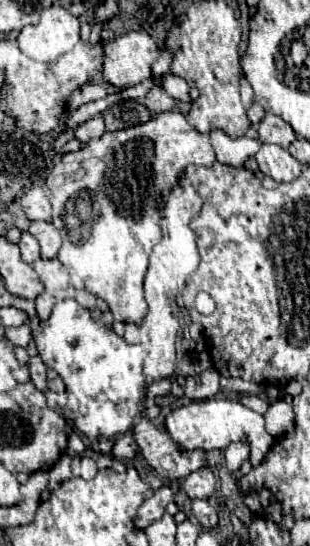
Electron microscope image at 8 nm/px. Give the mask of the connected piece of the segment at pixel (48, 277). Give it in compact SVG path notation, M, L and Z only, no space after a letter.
M39 258L33 262L33 268L39 274L41 282L45 284L45 292L35 300L37 316L41 320L47 320L51 308L65 298L77 298L77 300L83 298L83 306L87 310L95 308L95 298L89 292L83 292L83 296L79 296L81 292L77 292L75 288L69 286L69 272L57 258L53 258L53 260Z

